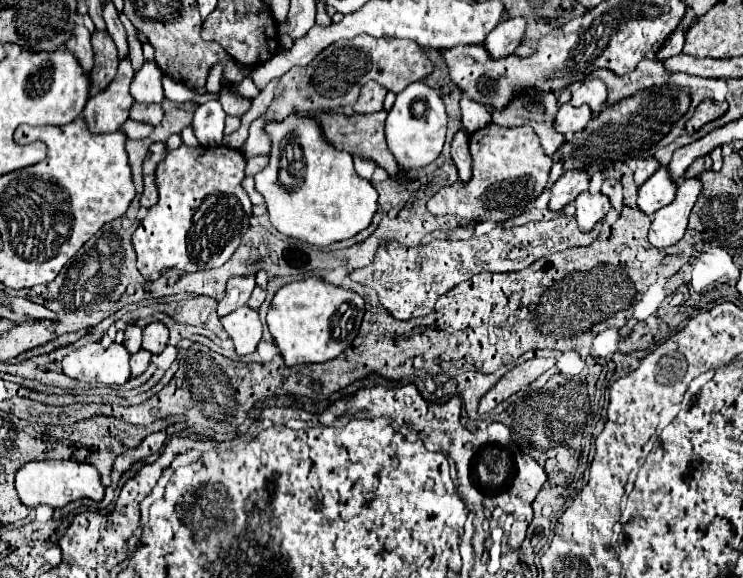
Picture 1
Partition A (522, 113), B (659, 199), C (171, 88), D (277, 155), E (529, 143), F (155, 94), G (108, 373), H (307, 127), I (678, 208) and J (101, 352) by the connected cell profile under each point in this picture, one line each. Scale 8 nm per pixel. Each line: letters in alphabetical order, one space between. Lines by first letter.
A
B
C
D H
E
F
G J
I

